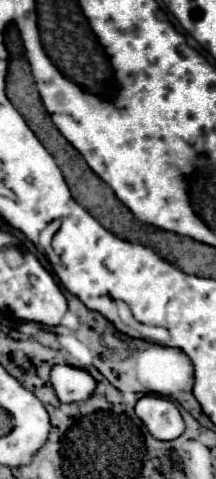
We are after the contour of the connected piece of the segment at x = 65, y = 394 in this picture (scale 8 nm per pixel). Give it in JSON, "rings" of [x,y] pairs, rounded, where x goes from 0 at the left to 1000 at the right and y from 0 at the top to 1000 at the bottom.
{"rings":[[[282,760],[236,768],[227,793],[255,814],[255,827],[292,843],[412,835],[449,806],[440,789],[403,772],[347,768],[347,764],[282,764]]]}

